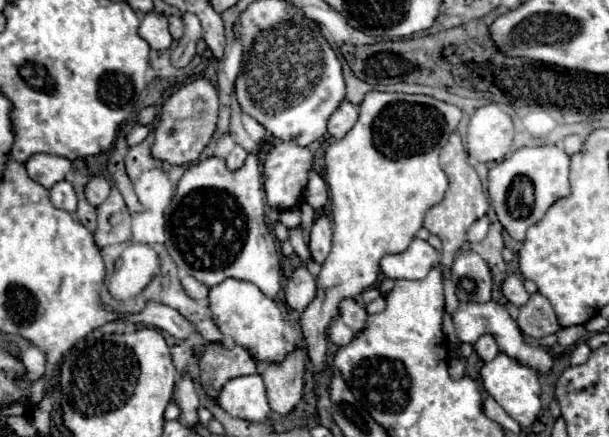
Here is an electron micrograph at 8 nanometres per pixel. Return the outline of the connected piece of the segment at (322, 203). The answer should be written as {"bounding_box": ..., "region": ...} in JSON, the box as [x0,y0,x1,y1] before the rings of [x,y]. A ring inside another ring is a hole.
{"bounding_box":[304,172,328,212],"region":[[[312,172],[310,176],[310,182],[306,186],[306,192],[304,192],[304,200],[316,210],[316,212],[322,212],[328,204],[328,190],[326,190],[326,182],[322,180],[322,176],[318,176],[316,172]]]}

